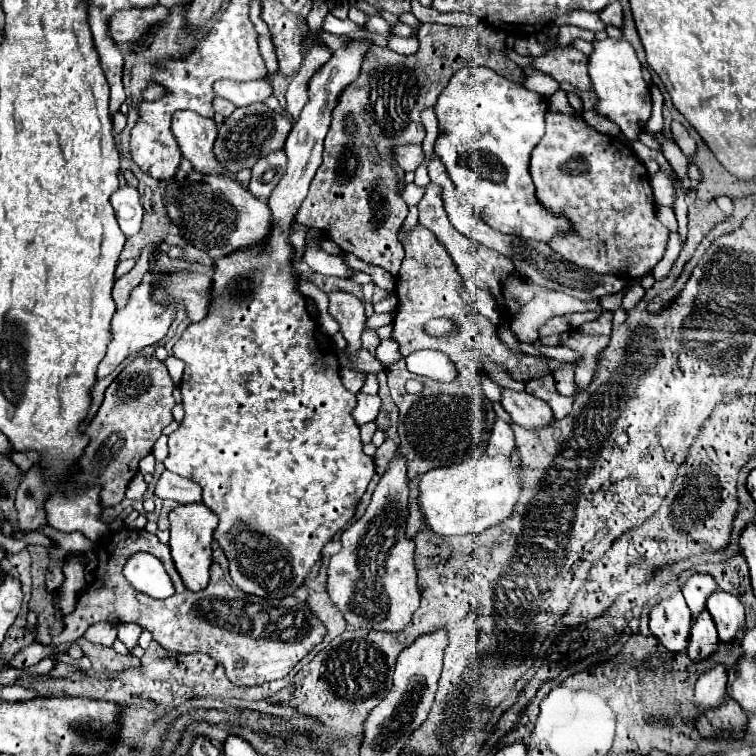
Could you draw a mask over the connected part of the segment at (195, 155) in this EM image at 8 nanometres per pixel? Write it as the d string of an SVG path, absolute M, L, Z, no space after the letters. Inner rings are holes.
M177 111L173 113L171 131L183 157L189 159L197 171L223 173L223 167L213 155L213 141L217 135L217 125L213 119L207 119L195 111Z

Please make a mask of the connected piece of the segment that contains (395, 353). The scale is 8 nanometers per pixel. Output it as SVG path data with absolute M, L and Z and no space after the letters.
M385 339L385 341L381 341L381 345L379 345L377 351L375 351L375 357L377 357L377 361L383 365L383 369L389 369L393 363L397 363L397 361L403 359L403 355L401 355L401 351L399 351L399 343L397 343L395 339Z

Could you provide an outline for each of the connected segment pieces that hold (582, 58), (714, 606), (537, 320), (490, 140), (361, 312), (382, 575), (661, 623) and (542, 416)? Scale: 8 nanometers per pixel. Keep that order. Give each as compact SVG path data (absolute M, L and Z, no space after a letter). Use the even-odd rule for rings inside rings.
M553 47L541 57L531 57L531 67L559 83L571 83L579 91L589 91L587 55L575 47Z
M717 587L707 597L707 611L713 617L717 631L719 631L719 639L723 643L733 643L743 637L745 611L743 611L743 605L735 593Z
M537 293L533 301L525 303L513 317L511 329L519 341L531 343L539 339L539 327L543 327L549 319L591 309L599 309L599 301L585 303L565 293Z
M465 67L457 71L451 77L449 85L443 89L439 101L435 103L435 115L439 119L439 137L435 141L435 155L445 165L457 191L465 195L475 215L479 215L489 227L537 241L549 241L553 235L569 231L569 223L565 223L565 219L549 215L549 211L545 211L537 203L535 187L529 175L531 151L545 133L545 121L543 121L545 113L547 113L547 101L543 101L539 93L525 89L521 83L509 81L487 67ZM491 169L499 169L499 185L491 185Z
M331 293L329 295L329 315L341 325L341 333L347 339L347 347L343 353L349 361L355 359L361 349L361 333L365 331L367 315L363 303L349 293Z
M393 455L389 467L381 481L377 483L371 503L365 515L355 521L343 535L343 549L329 561L329 579L327 591L331 601L343 613L345 621L357 629L377 629L377 631L401 631L413 611L419 607L419 589L417 589L417 569L415 569L415 541L407 537L407 517L409 517L409 475L407 461L403 455Z
M677 589L669 597L653 605L649 615L649 629L667 649L683 651L685 643L689 641L691 621L693 621L693 615L681 591Z
M501 387L501 405L511 415L511 419L525 429L543 427L553 421L551 407L545 401L529 395L527 391Z

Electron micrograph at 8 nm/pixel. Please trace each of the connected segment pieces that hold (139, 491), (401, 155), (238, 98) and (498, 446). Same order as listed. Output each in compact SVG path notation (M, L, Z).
M138 472L135 477L130 481L127 491L125 493L126 498L142 498L143 494L147 490L147 483L144 480L143 474Z
M409 143L409 145L395 147L393 149L393 159L403 171L415 171L421 165L421 161L425 159L425 155L423 155L421 145Z
M221 79L215 81L213 85L215 95L231 101L235 107L245 107L253 103L263 103L265 99L271 97L271 85L263 79L257 81L231 81L231 79Z
M495 419L495 427L487 443L487 453L489 455L511 455L513 447L515 447L515 437L513 437L509 423L503 419Z

